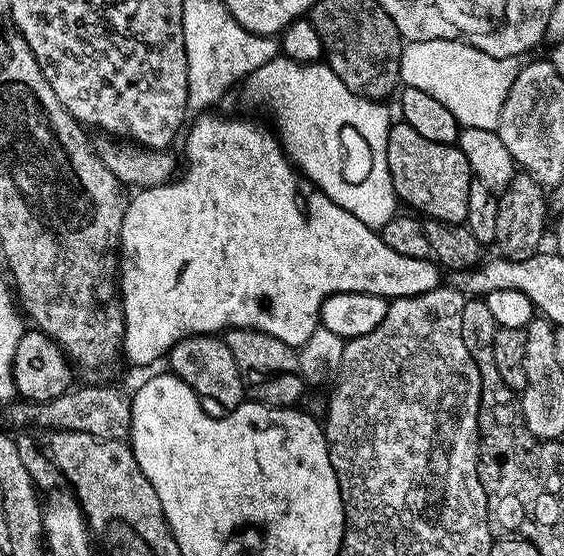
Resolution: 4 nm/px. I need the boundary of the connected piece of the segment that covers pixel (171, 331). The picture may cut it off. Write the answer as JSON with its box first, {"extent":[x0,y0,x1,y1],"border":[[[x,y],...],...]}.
{"extent":[119,113,442,367],"border":[[[201,113],[197,119],[188,124],[185,139],[185,159],[183,155],[183,170],[168,183],[158,187],[146,187],[138,190],[137,195],[128,200],[123,217],[121,230],[121,245],[119,248],[119,294],[121,296],[121,315],[125,318],[125,336],[121,342],[124,358],[129,358],[137,367],[145,367],[156,359],[164,360],[176,343],[190,339],[193,335],[217,335],[234,327],[250,327],[252,331],[262,331],[271,337],[279,337],[286,345],[300,349],[315,333],[321,322],[321,306],[327,297],[335,293],[371,293],[381,295],[387,300],[402,299],[408,295],[422,295],[434,291],[442,282],[442,268],[432,258],[416,259],[403,257],[403,253],[395,253],[382,241],[380,234],[374,228],[363,225],[359,217],[347,213],[331,197],[327,197],[306,179],[292,163],[284,149],[281,140],[268,126],[252,123],[249,119],[224,119],[217,113]]]}

